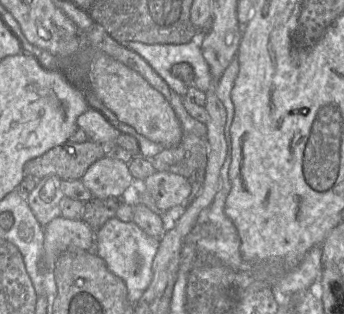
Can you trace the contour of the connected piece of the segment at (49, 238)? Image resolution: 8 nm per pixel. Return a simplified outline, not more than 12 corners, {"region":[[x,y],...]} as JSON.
{"region":[[59,216],[44,227],[41,270],[70,247],[95,252],[86,222]]}

